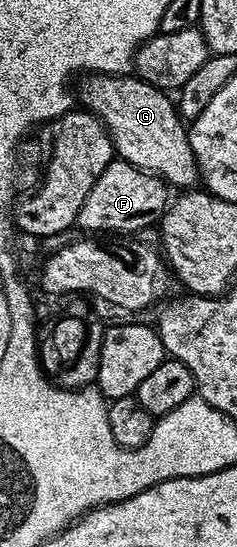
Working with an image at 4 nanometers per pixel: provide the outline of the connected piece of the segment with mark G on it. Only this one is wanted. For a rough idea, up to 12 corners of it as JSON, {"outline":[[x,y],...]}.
{"outline":[[139,77],[76,91],[117,158],[171,188],[200,179],[175,100]]}

